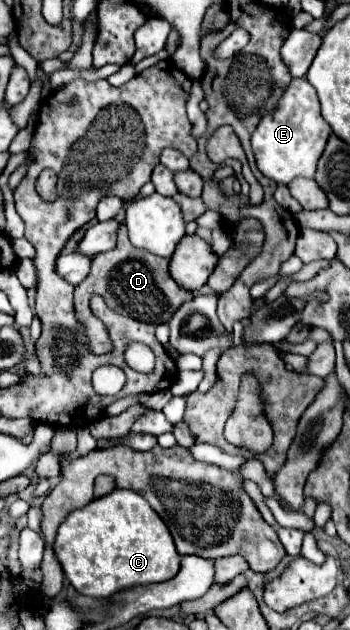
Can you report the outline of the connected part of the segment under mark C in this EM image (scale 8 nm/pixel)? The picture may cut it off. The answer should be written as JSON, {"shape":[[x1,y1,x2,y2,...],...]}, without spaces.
{"shape":[[115,488,107,496,95,498,83,508,71,510,69,516,57,528,57,538,53,548,71,586,79,594,91,598,107,598,135,584,171,580,179,572,179,564,181,564,181,556,177,554,173,546,173,538,165,522,159,518,159,514,139,494,133,494,133,490,119,490,119,488]]}

